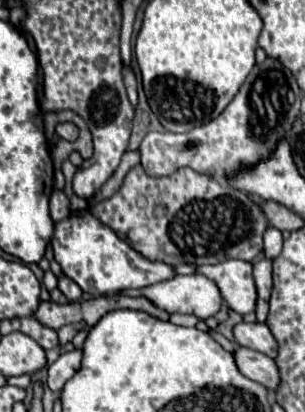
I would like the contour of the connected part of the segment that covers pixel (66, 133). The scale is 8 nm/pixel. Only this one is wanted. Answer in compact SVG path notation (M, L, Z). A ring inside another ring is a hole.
M59 123L57 125L57 129L55 129L55 133L61 137L61 139L65 139L65 141L77 141L77 137L79 137L79 129L73 125L73 123Z

